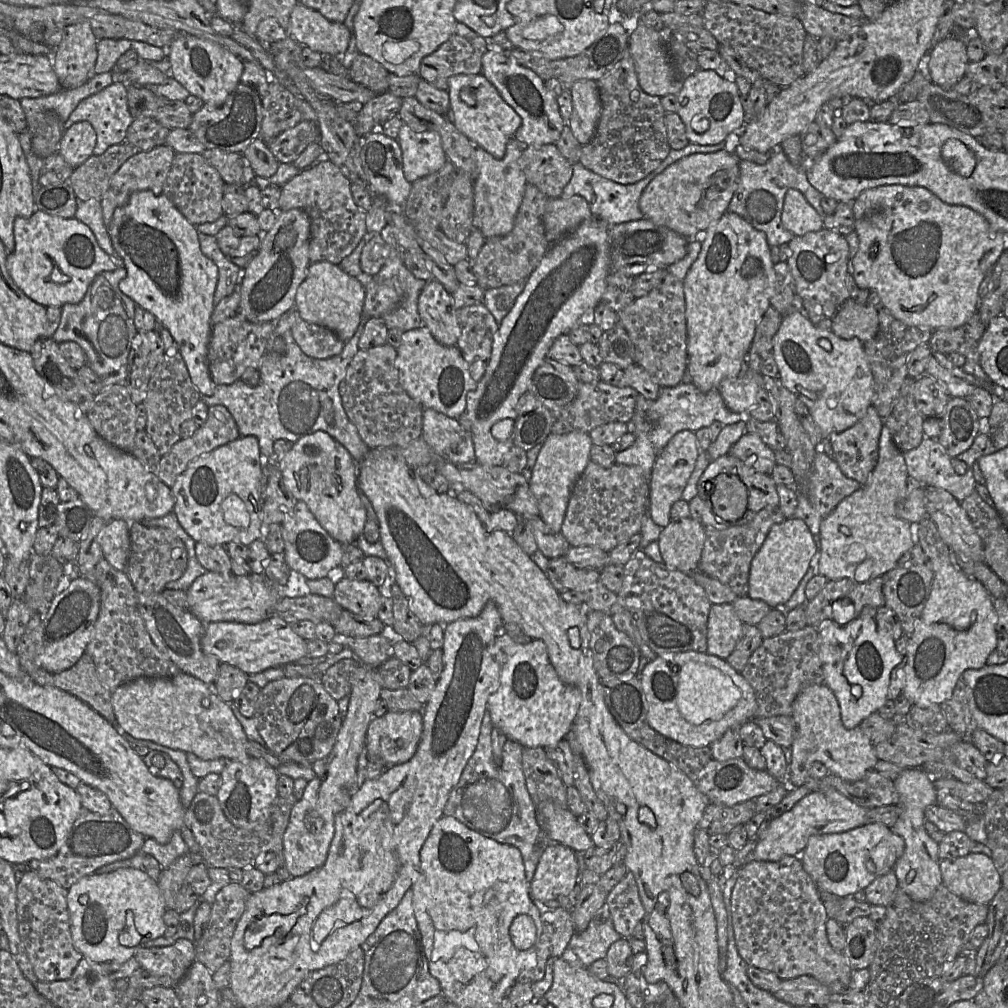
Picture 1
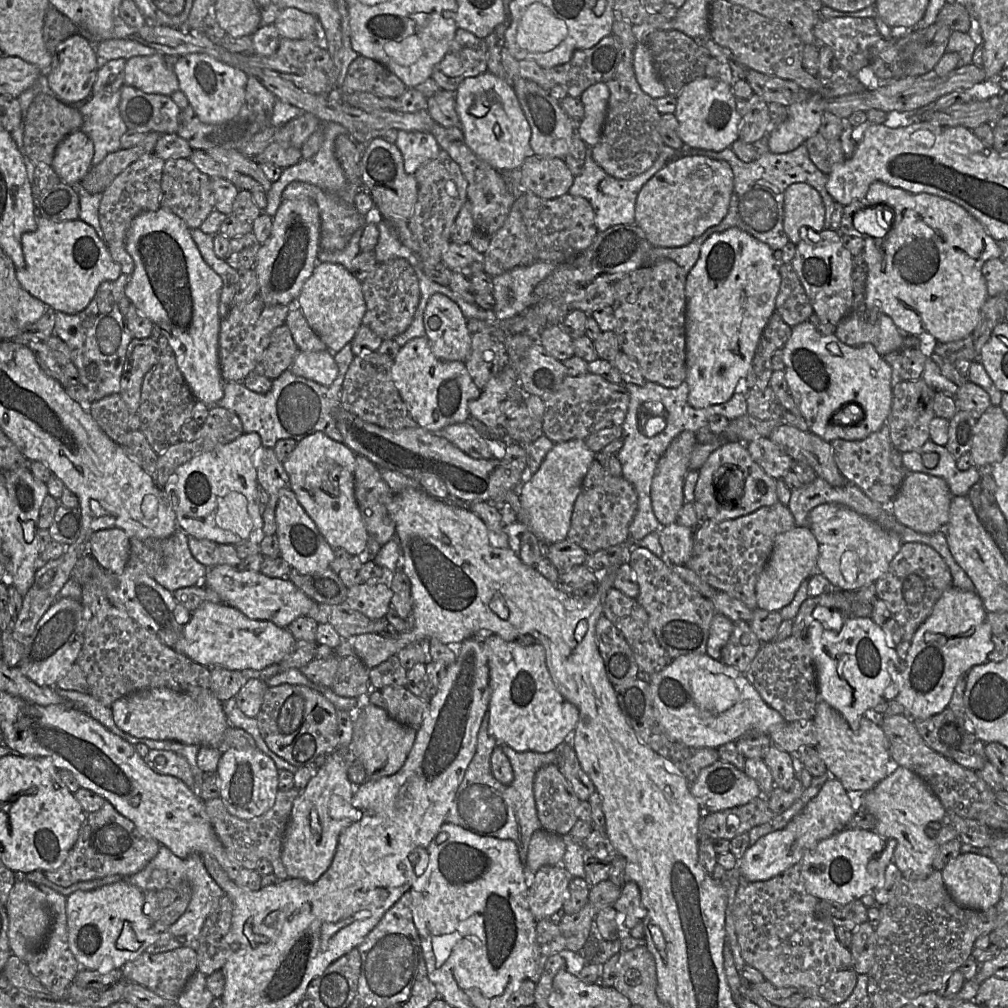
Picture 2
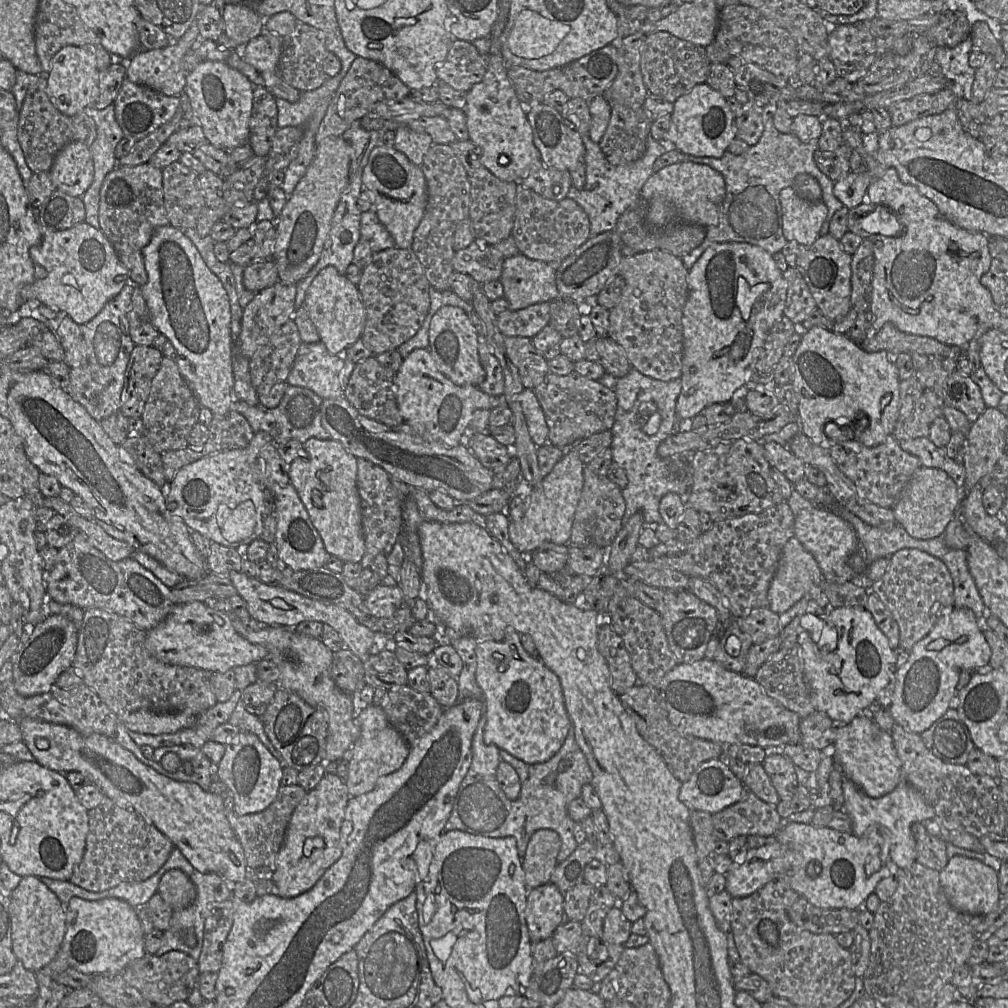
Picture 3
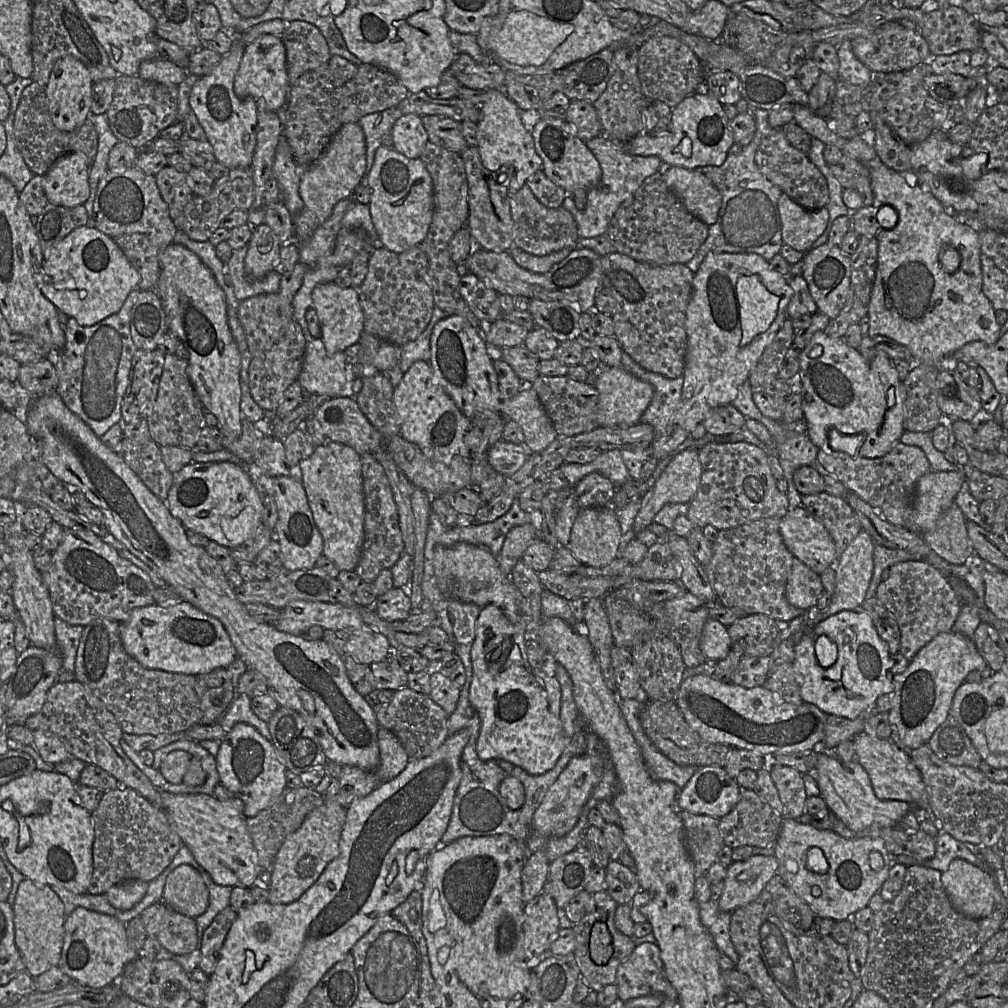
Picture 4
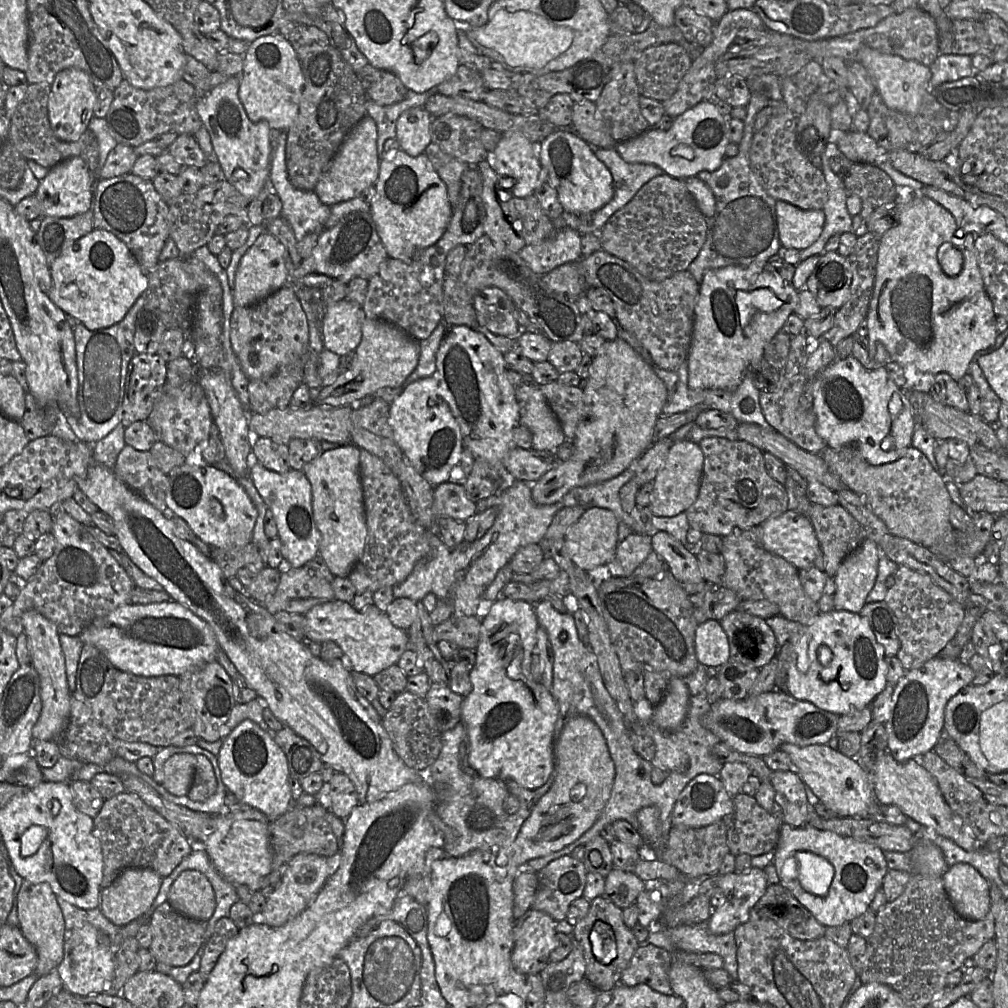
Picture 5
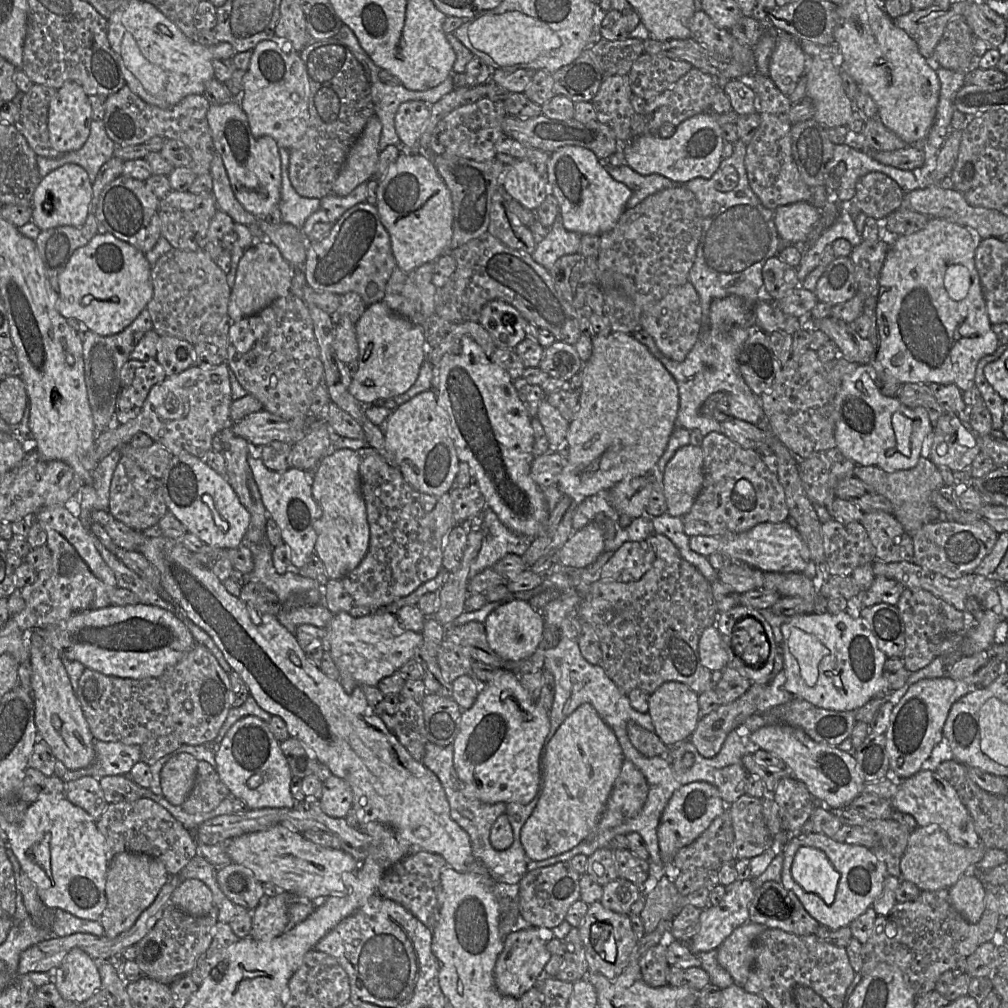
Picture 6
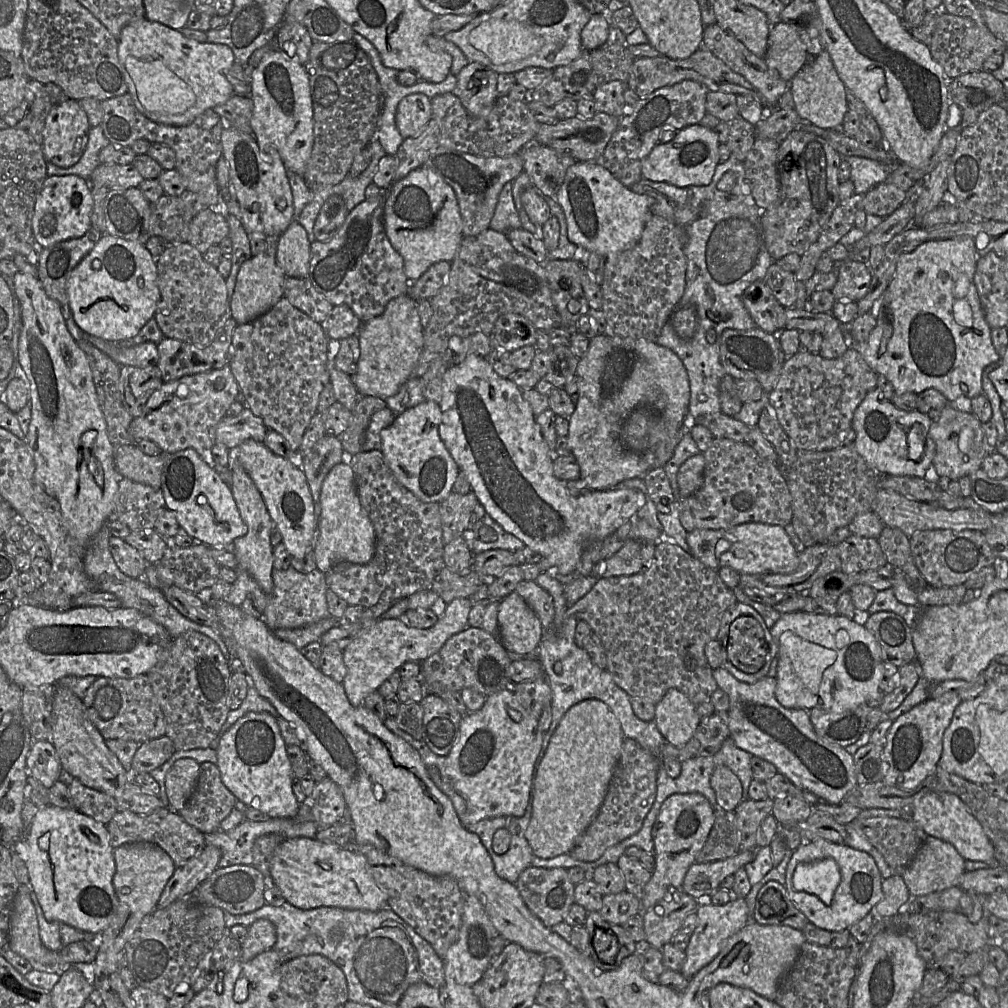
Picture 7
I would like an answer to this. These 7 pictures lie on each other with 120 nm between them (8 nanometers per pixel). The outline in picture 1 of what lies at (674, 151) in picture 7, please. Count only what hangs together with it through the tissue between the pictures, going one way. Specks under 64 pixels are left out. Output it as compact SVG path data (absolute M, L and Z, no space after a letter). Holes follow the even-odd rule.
M699 69L684 79L677 96L676 113L685 125L686 137L690 143L716 145L724 143L728 152L745 128L745 114L740 102L740 92L732 78L719 76L713 70Z

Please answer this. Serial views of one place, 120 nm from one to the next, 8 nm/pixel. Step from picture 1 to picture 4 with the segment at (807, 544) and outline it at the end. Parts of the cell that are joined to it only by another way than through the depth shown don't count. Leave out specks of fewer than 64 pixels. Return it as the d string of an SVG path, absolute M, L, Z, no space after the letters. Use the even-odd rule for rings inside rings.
M794 557L785 596L788 603L802 610L814 610L824 592L820 574Z

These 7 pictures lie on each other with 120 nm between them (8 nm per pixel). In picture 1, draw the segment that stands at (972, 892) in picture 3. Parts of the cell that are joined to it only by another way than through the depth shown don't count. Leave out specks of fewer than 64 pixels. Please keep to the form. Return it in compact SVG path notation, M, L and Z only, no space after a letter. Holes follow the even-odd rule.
M981 853L940 860L939 868L942 884L967 902L988 905L1002 886L993 860Z

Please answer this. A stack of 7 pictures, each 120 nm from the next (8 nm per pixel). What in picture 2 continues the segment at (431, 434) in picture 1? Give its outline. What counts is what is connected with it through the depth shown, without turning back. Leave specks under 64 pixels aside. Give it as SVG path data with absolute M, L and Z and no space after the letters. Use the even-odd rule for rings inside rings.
M466 421L444 427L437 432L473 459L492 459L487 441Z

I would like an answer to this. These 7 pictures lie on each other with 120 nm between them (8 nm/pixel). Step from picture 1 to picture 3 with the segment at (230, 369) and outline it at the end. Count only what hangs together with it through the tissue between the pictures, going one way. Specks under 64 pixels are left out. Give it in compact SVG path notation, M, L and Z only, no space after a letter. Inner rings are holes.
M276 282L263 289L243 308L241 331L236 341L242 355L251 359L255 352L268 343L272 335L286 323L295 312L297 284Z

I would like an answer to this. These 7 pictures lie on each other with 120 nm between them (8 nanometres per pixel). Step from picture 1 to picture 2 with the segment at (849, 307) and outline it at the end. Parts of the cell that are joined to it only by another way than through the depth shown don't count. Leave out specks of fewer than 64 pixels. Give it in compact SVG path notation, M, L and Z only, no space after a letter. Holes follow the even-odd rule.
M853 310L835 327L834 335L849 346L870 343L881 356L920 345L919 337L900 331L887 315L880 314L876 322L869 323Z

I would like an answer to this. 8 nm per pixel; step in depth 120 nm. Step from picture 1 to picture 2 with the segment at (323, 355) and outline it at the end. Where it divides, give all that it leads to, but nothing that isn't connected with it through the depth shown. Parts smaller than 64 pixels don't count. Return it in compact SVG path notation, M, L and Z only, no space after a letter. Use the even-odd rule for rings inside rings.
M297 299L289 305L285 324L289 327L292 337L300 351L323 351L327 349L325 343L317 333L309 326Z

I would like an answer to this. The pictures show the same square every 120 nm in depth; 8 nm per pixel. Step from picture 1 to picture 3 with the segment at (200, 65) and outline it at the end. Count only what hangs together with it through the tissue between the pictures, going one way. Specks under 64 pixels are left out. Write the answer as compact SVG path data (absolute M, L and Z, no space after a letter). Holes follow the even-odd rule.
M204 60L188 73L184 92L210 144L229 152L249 143L253 84L245 75L224 62Z

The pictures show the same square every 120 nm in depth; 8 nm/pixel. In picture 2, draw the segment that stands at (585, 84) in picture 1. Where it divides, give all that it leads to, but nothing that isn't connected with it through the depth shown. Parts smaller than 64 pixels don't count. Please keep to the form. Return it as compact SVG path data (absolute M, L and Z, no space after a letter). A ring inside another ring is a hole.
M605 83L591 85L580 96L584 105L584 118L576 132L588 147L595 146L600 140L606 120L609 96L609 88Z

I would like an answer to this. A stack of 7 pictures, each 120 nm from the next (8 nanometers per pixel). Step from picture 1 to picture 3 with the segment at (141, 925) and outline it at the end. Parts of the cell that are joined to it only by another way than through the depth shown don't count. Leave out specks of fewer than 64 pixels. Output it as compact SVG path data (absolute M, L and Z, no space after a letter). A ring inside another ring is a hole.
M117 898L85 900L70 899L65 913L66 931L62 951L66 954L70 967L86 975L115 975L132 962L146 954L143 933L137 909Z

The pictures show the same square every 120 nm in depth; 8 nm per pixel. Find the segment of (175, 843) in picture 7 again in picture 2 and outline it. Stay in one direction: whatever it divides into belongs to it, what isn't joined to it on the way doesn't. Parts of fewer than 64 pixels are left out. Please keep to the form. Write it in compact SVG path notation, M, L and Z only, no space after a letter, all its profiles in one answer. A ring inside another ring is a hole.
M106 800L98 811L84 814L77 841L64 863L58 869L44 874L48 880L62 887L111 875L131 876L146 867L157 855L159 847L159 842L141 832Z

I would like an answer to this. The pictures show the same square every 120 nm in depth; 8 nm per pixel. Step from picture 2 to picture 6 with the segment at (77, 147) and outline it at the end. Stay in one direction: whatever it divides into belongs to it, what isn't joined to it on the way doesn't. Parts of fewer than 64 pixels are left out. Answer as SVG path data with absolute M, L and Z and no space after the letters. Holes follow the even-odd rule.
M65 164L43 177L32 198L32 222L41 230L59 226L81 227L86 222L92 199L88 173L77 164Z

